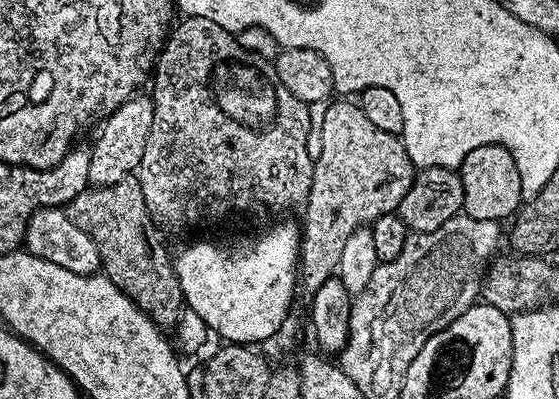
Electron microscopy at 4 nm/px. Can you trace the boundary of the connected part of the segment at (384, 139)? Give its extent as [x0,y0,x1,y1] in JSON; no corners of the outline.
[298,105,416,303]

